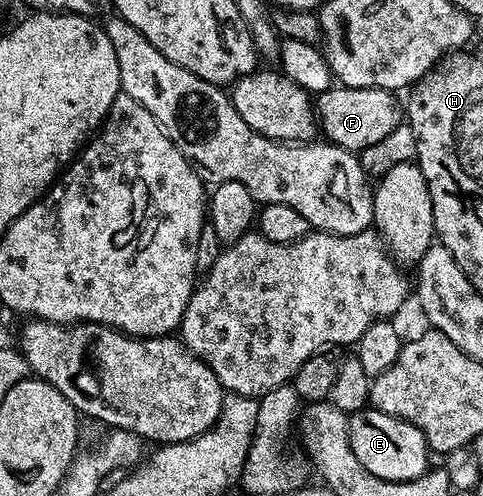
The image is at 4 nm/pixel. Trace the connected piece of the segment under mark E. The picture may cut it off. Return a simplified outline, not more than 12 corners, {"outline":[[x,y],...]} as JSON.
{"outline":[[374,410],[350,413],[353,454],[382,480],[428,471],[417,426]]}

